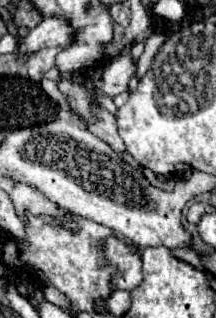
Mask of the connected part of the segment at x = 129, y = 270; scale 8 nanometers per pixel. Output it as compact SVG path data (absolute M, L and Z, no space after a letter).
M111 234L111 240L103 244L103 256L107 264L117 268L115 280L111 280L115 290L133 290L143 280L141 252L143 250L137 244L131 244L117 234Z

